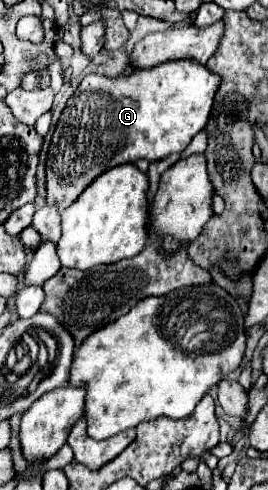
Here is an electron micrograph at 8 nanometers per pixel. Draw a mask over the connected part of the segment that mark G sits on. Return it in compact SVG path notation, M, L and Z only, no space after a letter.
M168 61L118 77L86 75L74 95L66 101L52 133L46 157L46 205L56 205L58 211L64 211L98 175L116 165L136 163L138 159L160 161L172 153L182 153L192 137L204 129L216 89L218 75L210 73L204 65L194 65L194 61Z

